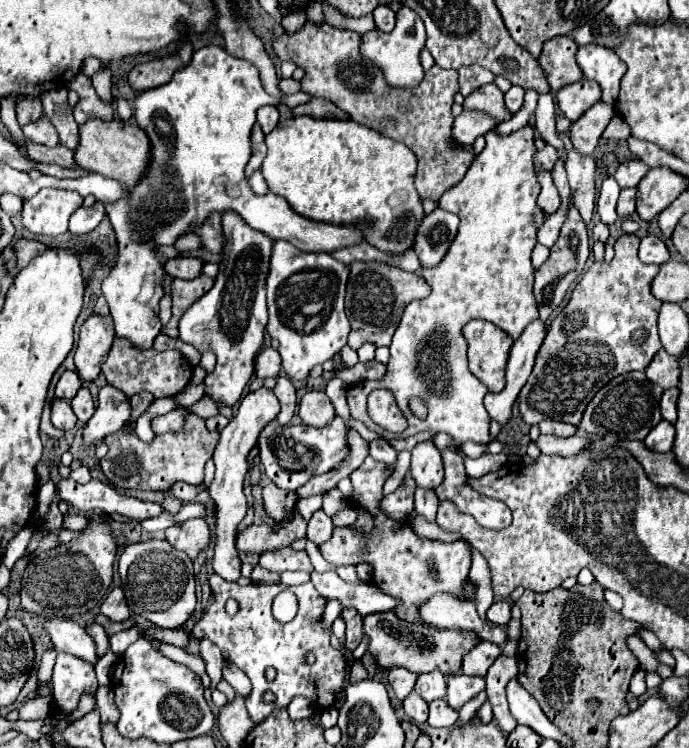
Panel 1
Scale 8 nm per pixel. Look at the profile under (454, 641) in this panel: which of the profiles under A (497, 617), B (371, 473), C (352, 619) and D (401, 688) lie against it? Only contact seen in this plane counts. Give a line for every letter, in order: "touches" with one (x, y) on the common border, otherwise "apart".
A: apart
B: touches (404, 619)
C: touches (362, 624)
D: touches (404, 668)

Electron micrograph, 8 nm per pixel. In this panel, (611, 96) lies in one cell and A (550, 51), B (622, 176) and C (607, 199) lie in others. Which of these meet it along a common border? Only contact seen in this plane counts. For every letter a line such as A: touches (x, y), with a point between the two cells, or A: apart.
A: touches (577, 62)
B: apart
C: apart

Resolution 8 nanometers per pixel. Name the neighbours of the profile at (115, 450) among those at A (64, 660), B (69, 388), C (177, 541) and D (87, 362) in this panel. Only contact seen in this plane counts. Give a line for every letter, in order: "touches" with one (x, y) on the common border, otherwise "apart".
A: apart
B: apart
C: apart
D: apart

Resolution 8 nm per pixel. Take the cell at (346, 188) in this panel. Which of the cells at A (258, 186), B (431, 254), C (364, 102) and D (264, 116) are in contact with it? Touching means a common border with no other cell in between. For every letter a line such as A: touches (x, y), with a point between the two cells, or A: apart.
A: touches (264, 180)
B: touches (416, 231)
C: touches (395, 141)
D: touches (272, 129)

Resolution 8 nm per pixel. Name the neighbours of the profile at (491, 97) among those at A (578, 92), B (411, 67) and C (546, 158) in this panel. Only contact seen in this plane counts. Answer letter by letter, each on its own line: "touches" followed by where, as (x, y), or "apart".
A: apart
B: apart
C: apart

